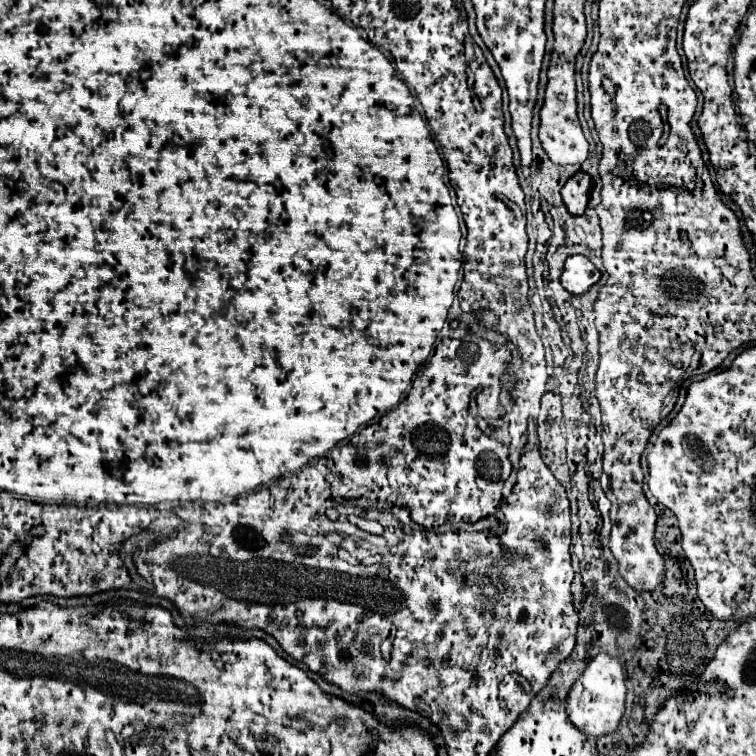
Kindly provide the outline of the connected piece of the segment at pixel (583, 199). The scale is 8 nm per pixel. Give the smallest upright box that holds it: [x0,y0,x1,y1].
[562,171,592,215]

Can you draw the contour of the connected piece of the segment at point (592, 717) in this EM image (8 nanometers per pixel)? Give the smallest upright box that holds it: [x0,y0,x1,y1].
[566,653,626,735]

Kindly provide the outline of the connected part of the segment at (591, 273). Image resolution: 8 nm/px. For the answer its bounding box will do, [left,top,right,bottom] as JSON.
[562,255,600,293]

